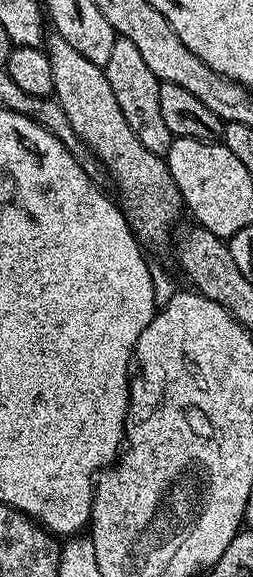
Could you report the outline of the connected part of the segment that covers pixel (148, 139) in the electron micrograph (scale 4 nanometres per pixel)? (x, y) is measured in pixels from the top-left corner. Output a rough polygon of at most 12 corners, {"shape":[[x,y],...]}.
{"shape":[[118,37],[103,69],[134,137],[167,156],[161,82]]}

